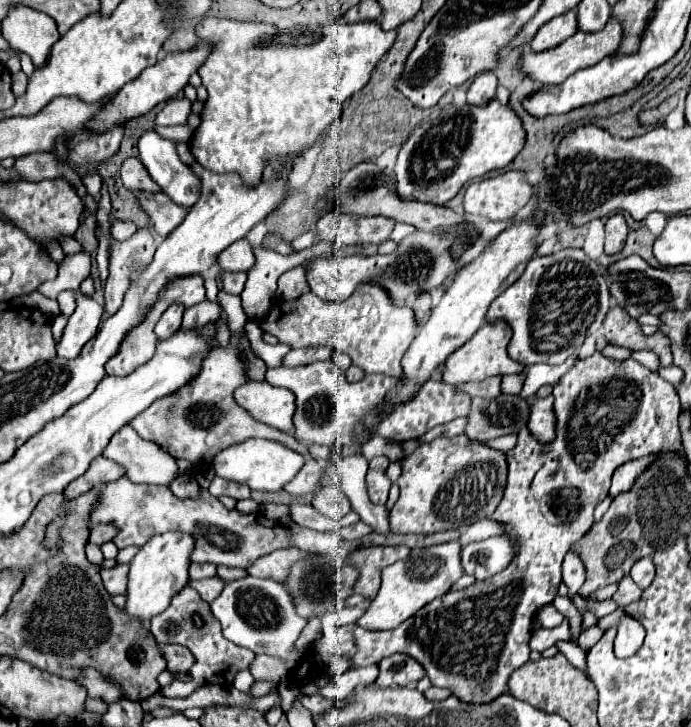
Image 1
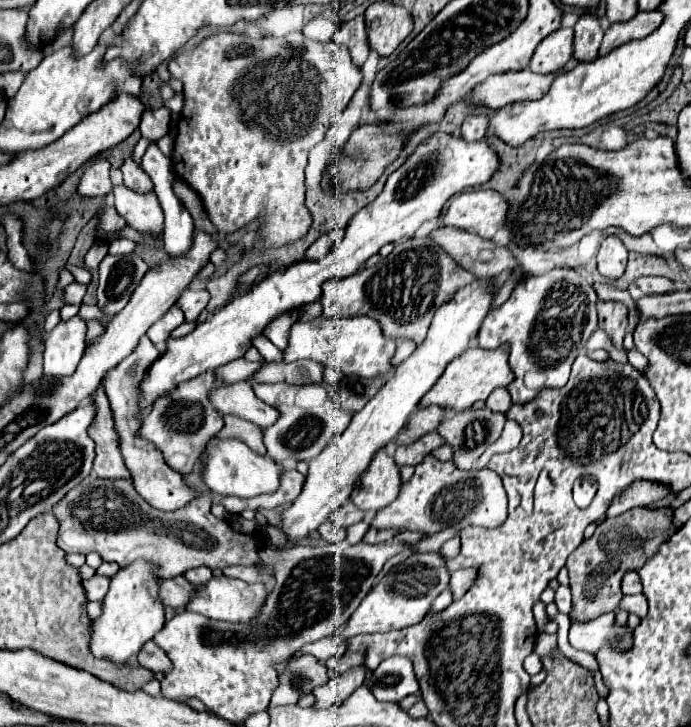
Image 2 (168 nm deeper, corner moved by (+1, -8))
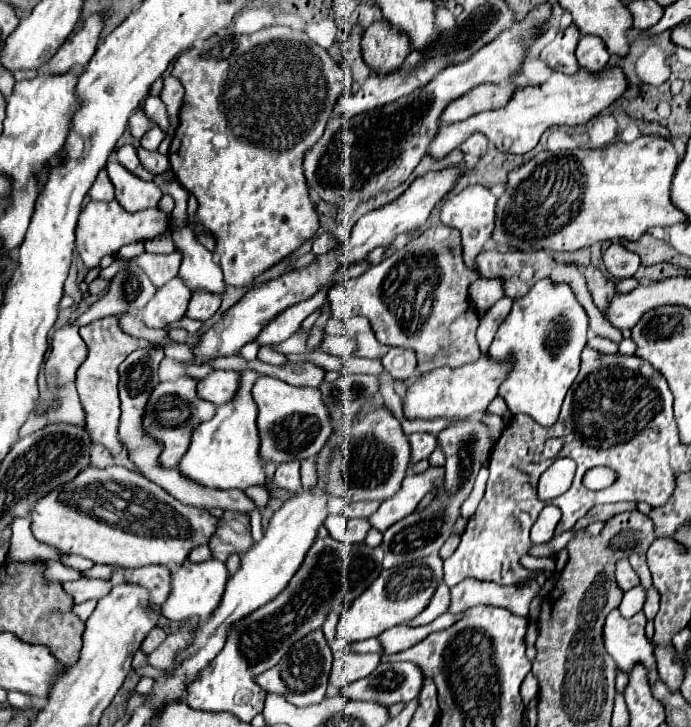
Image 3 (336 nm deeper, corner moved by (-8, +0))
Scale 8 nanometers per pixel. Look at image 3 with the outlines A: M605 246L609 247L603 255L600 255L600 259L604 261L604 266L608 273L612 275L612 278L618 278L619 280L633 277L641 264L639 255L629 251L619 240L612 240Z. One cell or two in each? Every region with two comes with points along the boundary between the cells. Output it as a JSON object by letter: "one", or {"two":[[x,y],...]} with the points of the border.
{"A":"one"}

